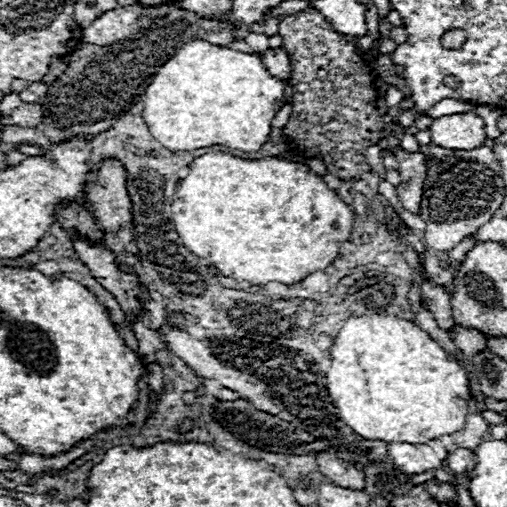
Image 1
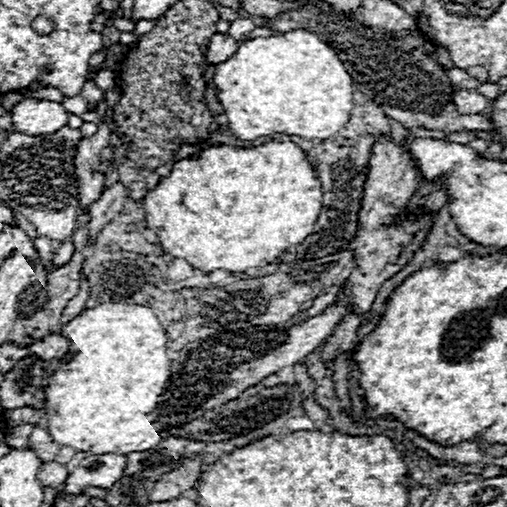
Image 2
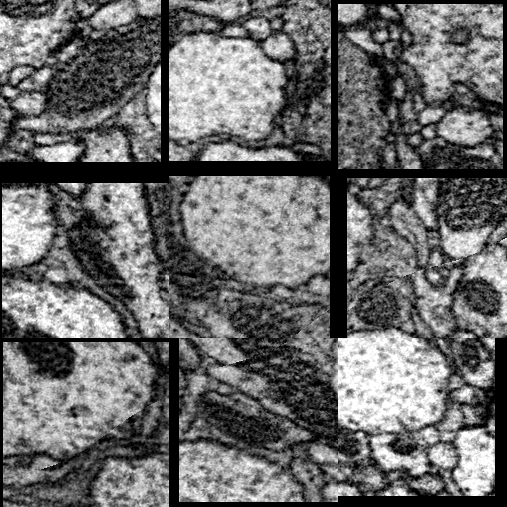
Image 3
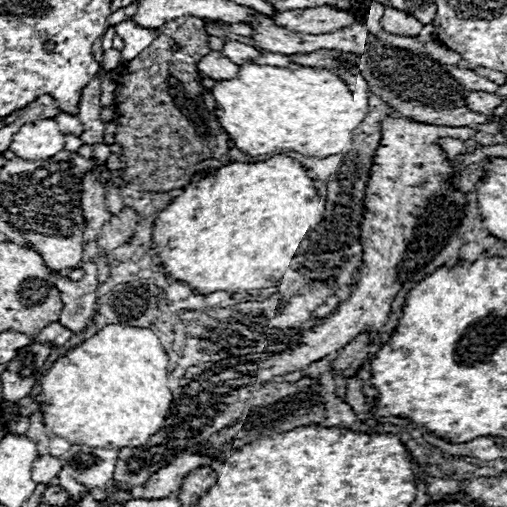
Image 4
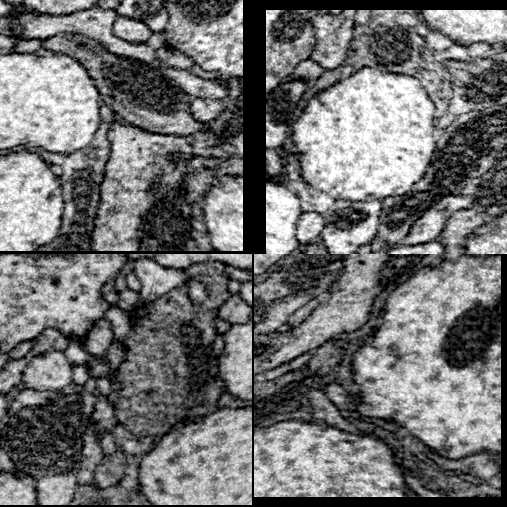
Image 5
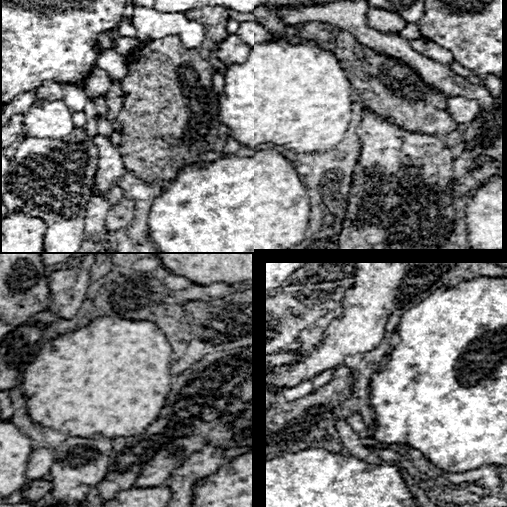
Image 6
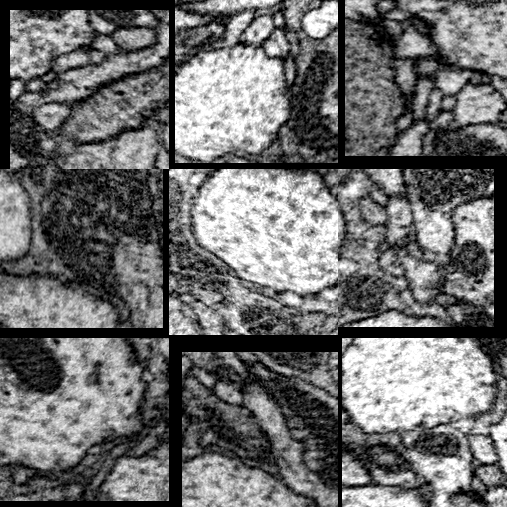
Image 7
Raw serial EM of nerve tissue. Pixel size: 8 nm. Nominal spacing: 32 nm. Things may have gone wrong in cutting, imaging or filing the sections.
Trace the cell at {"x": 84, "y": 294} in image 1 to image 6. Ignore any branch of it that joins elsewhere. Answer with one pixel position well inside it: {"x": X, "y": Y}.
{"x": 497, "y": 372}

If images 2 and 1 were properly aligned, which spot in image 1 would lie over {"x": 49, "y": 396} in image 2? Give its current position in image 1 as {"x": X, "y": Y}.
{"x": 465, "y": 384}

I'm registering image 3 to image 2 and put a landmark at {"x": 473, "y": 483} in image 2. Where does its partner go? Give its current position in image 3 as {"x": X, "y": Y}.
{"x": 19, "y": 503}

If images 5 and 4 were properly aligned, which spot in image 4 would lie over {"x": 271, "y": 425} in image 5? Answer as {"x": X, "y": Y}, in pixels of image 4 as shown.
{"x": 289, "y": 429}

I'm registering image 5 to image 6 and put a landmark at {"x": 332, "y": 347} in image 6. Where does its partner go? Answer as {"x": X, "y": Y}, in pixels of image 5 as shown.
{"x": 314, "y": 329}

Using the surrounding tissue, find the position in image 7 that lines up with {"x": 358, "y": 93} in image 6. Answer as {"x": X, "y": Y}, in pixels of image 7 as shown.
{"x": 158, "y": 113}

